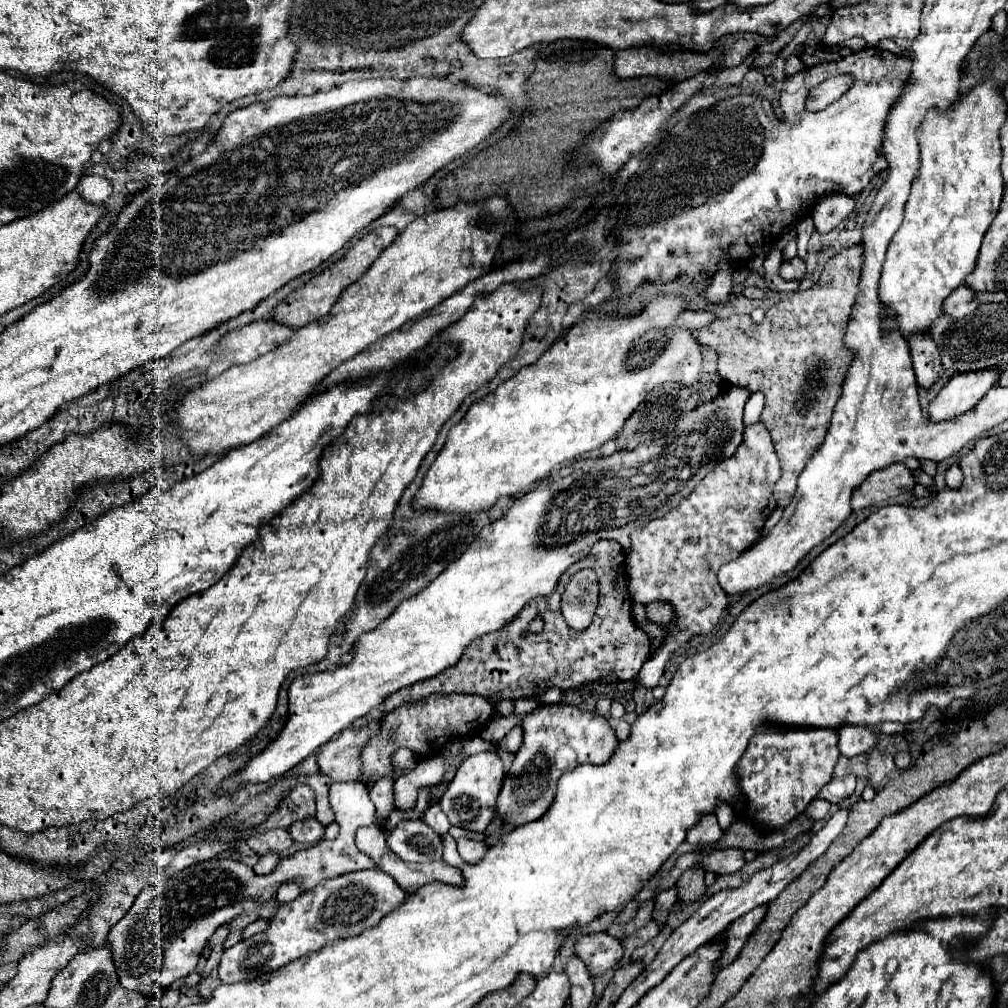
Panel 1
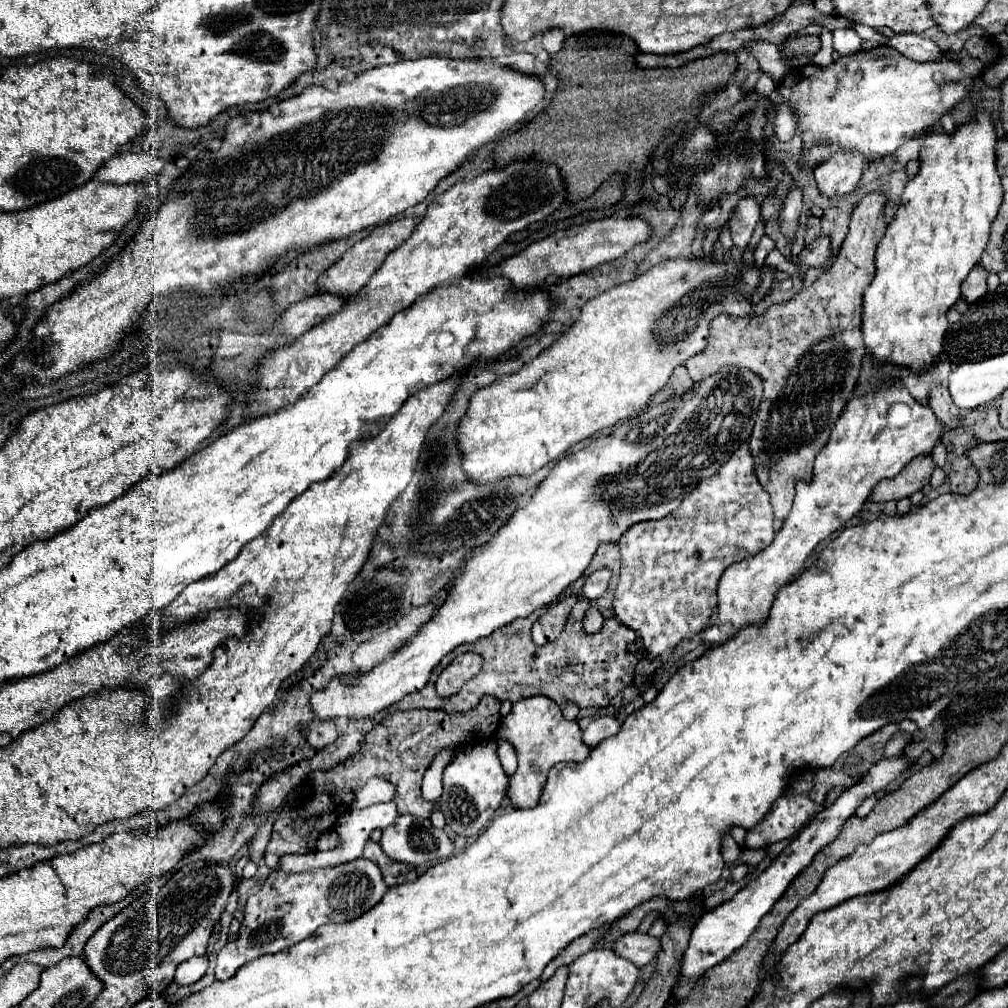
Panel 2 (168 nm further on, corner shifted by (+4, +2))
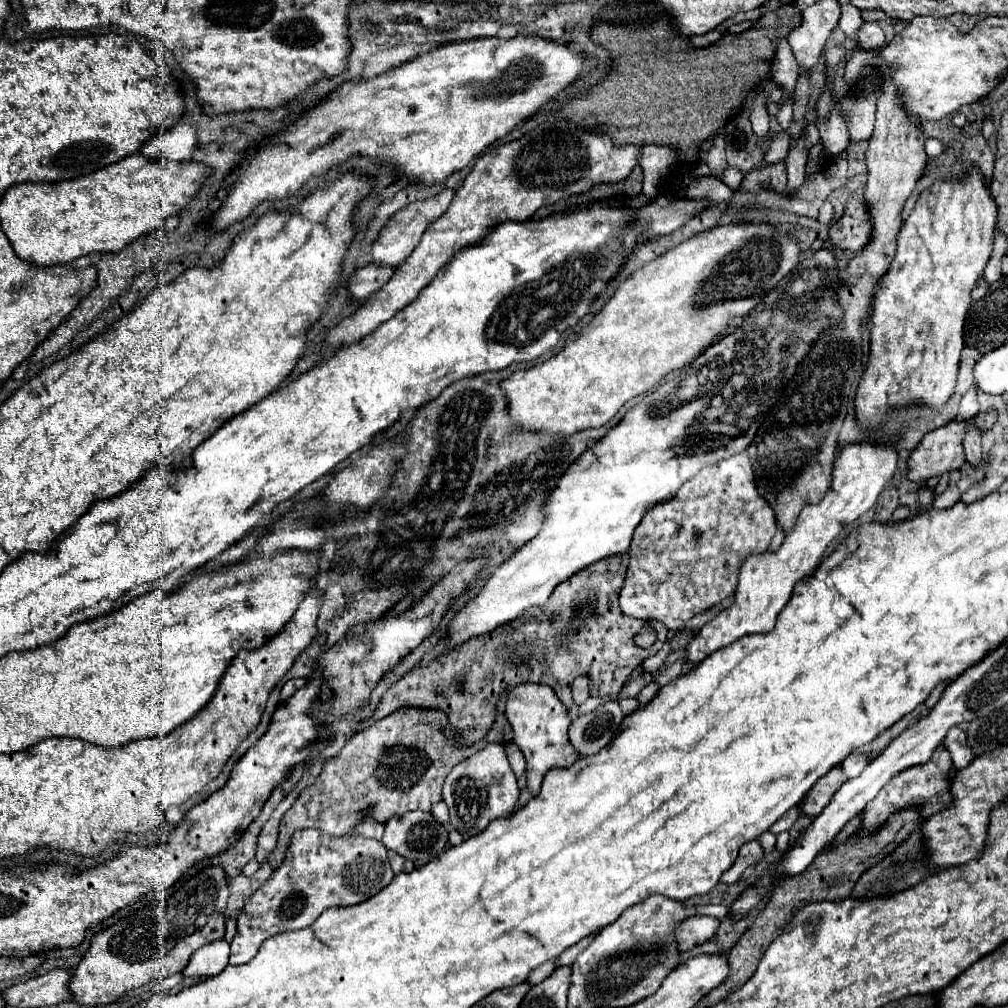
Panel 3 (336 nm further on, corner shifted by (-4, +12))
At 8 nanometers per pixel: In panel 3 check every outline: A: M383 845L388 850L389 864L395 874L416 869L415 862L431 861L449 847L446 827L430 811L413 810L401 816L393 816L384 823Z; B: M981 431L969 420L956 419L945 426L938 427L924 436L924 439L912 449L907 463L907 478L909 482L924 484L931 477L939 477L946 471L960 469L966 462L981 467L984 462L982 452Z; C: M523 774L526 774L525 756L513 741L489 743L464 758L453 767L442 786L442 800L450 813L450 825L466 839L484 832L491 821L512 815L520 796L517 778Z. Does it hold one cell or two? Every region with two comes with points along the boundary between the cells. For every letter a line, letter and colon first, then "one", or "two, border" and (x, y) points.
A: two, border (388, 850), (392, 850), (414, 862)
B: two, border (965, 421), (965, 431), (961, 444), (966, 461)
C: two, border (504, 744), (509, 768), (518, 777)

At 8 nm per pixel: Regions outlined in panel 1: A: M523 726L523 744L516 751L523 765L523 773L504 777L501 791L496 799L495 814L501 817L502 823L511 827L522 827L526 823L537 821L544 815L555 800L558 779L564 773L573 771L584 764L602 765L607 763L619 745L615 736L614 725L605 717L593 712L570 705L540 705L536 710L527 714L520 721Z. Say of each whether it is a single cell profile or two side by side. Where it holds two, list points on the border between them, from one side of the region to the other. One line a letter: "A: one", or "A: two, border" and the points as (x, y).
A: one

